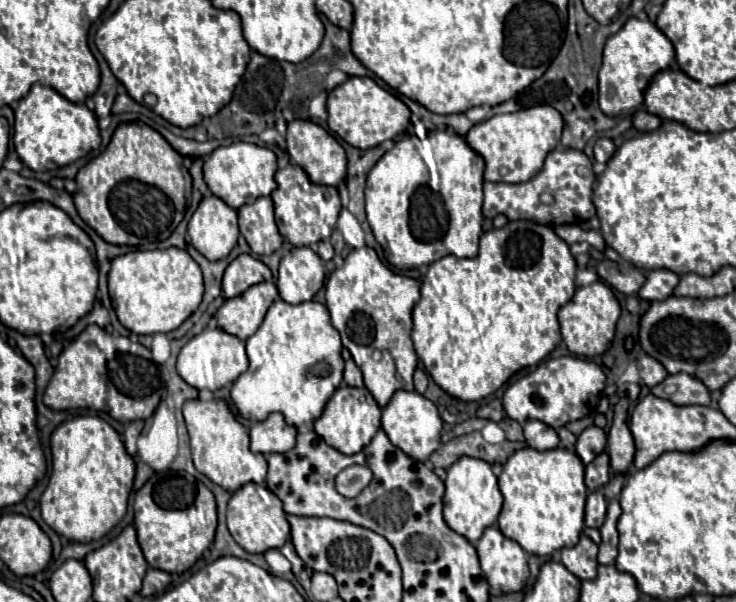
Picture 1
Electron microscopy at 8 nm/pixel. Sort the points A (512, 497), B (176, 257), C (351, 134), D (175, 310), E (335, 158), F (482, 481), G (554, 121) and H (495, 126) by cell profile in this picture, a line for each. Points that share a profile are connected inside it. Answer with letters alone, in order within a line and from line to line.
A
B D
C
E
F
G H

